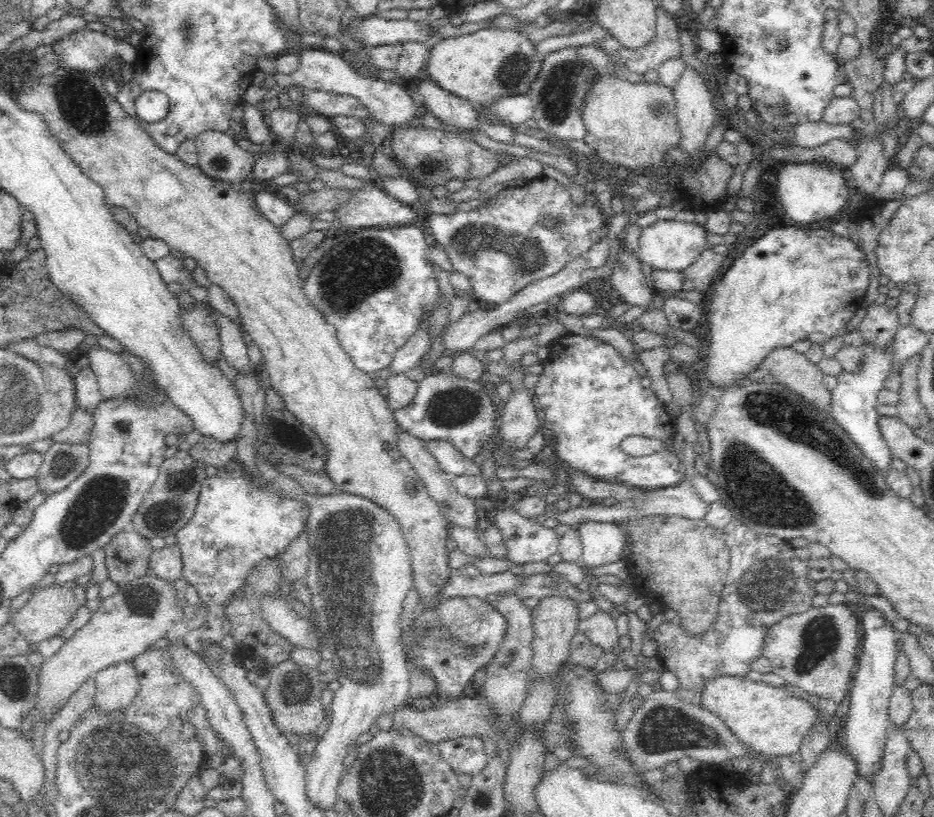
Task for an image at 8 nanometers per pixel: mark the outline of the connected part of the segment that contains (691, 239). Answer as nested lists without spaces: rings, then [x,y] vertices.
[[[658,220],[656,224],[642,230],[636,256],[644,264],[644,268],[658,270],[658,272],[684,272],[692,268],[696,260],[700,260],[702,252],[706,250],[706,230],[700,224],[676,222],[676,220]]]

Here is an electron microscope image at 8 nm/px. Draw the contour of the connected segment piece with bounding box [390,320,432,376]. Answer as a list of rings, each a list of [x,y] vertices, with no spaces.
[[[424,320],[418,334],[412,336],[404,348],[400,348],[390,364],[390,374],[400,376],[408,372],[410,368],[418,368],[422,364],[422,358],[428,354],[432,346],[432,336],[430,336],[430,320]]]

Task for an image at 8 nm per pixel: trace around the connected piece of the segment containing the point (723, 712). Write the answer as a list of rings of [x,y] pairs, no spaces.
[[[722,674],[708,680],[702,688],[702,708],[720,716],[730,732],[750,750],[762,756],[792,758],[800,752],[802,742],[810,736],[810,730],[824,720],[816,708],[812,708],[804,696],[790,688],[774,688],[764,682],[752,682],[748,678]]]

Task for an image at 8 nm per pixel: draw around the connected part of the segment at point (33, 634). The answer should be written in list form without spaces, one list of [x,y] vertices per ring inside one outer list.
[[[50,586],[50,588],[38,588],[34,592],[34,596],[24,604],[24,608],[20,608],[12,620],[14,620],[14,628],[18,634],[22,634],[34,648],[38,644],[42,644],[44,640],[50,640],[54,636],[60,636],[62,630],[72,622],[72,618],[78,612],[78,602],[74,598],[74,590],[66,588],[66,586]]]

